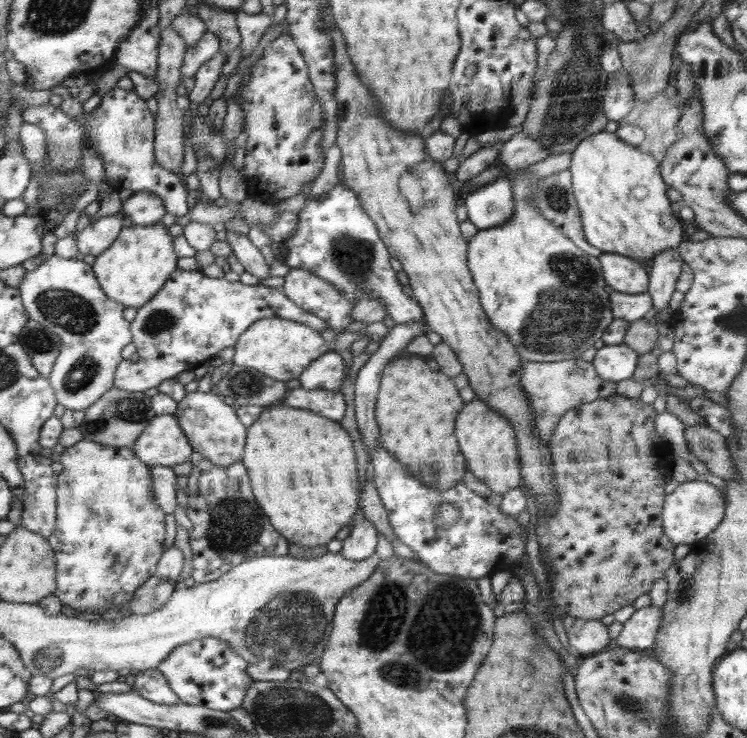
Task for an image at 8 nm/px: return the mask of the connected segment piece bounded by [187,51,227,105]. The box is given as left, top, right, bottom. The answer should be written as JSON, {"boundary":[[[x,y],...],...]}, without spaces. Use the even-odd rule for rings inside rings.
{"boundary":[[[218,51],[218,53],[210,60],[206,60],[195,74],[194,88],[187,93],[187,97],[191,102],[201,105],[204,99],[209,96],[210,91],[216,86],[216,81],[221,76],[222,66],[226,62],[226,54]]]}

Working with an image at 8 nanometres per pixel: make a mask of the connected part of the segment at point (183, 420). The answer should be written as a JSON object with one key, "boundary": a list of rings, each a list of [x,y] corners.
{"boundary":[[[194,392],[186,394],[178,402],[174,412],[184,434],[190,438],[194,452],[204,455],[212,465],[227,467],[243,456],[246,448],[247,426],[244,426],[237,415],[237,409],[222,401],[216,392]]]}

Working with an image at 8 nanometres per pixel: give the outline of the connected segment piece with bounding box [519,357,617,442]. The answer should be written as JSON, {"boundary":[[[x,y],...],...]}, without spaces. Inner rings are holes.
{"boundary":[[[581,357],[545,363],[524,360],[522,378],[519,378],[519,382],[531,400],[532,411],[535,412],[536,434],[542,442],[548,442],[552,438],[561,416],[571,408],[582,402],[589,403],[617,394],[617,384],[602,379],[595,372],[594,365]]]}

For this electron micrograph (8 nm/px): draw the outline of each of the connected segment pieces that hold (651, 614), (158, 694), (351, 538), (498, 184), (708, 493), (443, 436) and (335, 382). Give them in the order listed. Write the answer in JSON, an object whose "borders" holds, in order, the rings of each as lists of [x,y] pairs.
{"borders":[[[[654,605],[636,609],[630,618],[622,623],[620,635],[614,639],[614,646],[628,650],[649,651],[657,644],[657,636],[662,628],[662,610]]],[[[157,668],[137,672],[133,690],[158,704],[178,704],[181,702]]],[[[366,518],[353,529],[343,540],[340,553],[346,559],[361,561],[374,555],[378,542],[378,530]]],[[[505,177],[480,186],[464,200],[468,220],[482,230],[502,226],[515,213],[514,198],[512,185]]],[[[707,478],[690,480],[678,485],[664,501],[664,531],[668,538],[678,544],[701,544],[721,525],[724,518],[724,494],[716,486],[708,484]]],[[[406,356],[394,359],[384,367],[375,406],[375,420],[380,428],[380,438],[384,446],[388,446],[388,450],[392,450],[396,458],[400,458],[400,462],[407,466],[410,473],[428,483],[434,472],[438,476],[437,488],[445,491],[454,487],[464,476],[464,456],[454,436],[454,418],[458,416],[462,406],[464,402],[458,394],[458,388],[446,374],[432,372],[430,366],[420,360],[420,356]]],[[[328,351],[320,362],[312,361],[298,381],[306,390],[340,390],[346,380],[346,362],[336,351]]]]}

